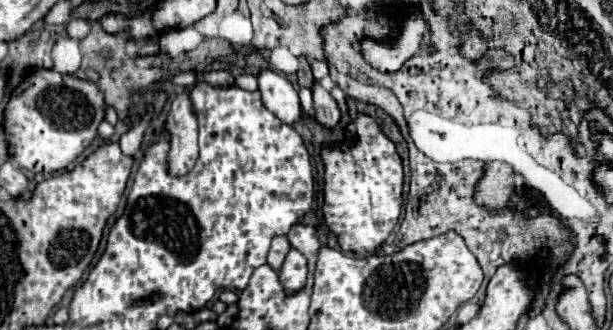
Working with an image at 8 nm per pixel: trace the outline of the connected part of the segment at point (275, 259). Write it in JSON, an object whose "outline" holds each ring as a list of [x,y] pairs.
{"outline":[[[275,236],[268,252],[267,264],[270,264],[276,272],[280,272],[282,264],[290,249],[291,246],[288,242],[287,236]]]}

